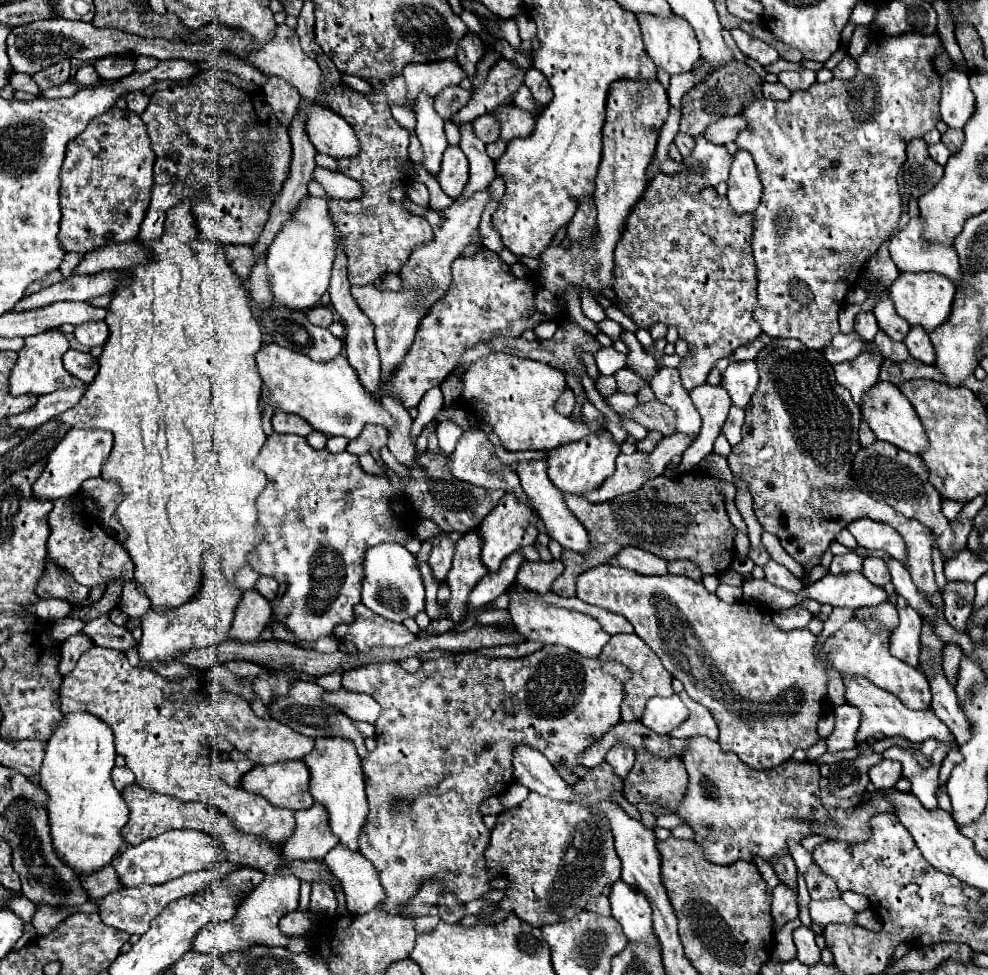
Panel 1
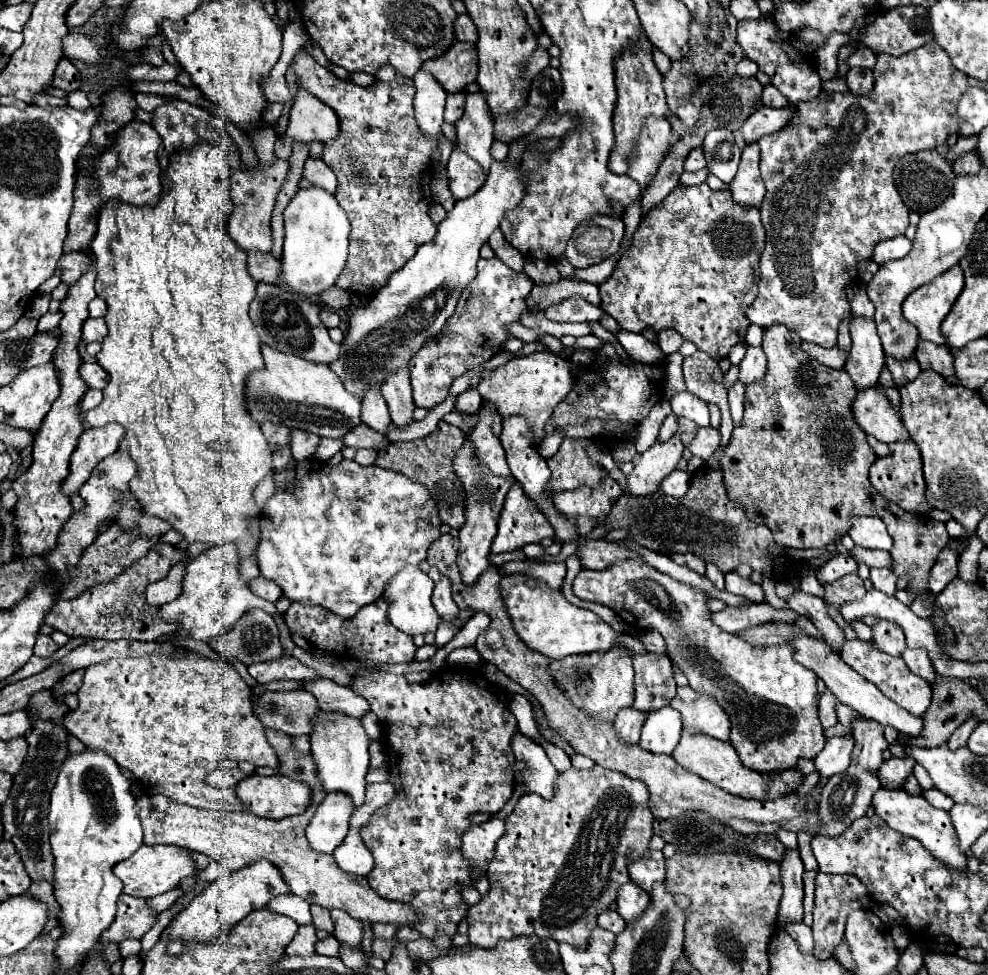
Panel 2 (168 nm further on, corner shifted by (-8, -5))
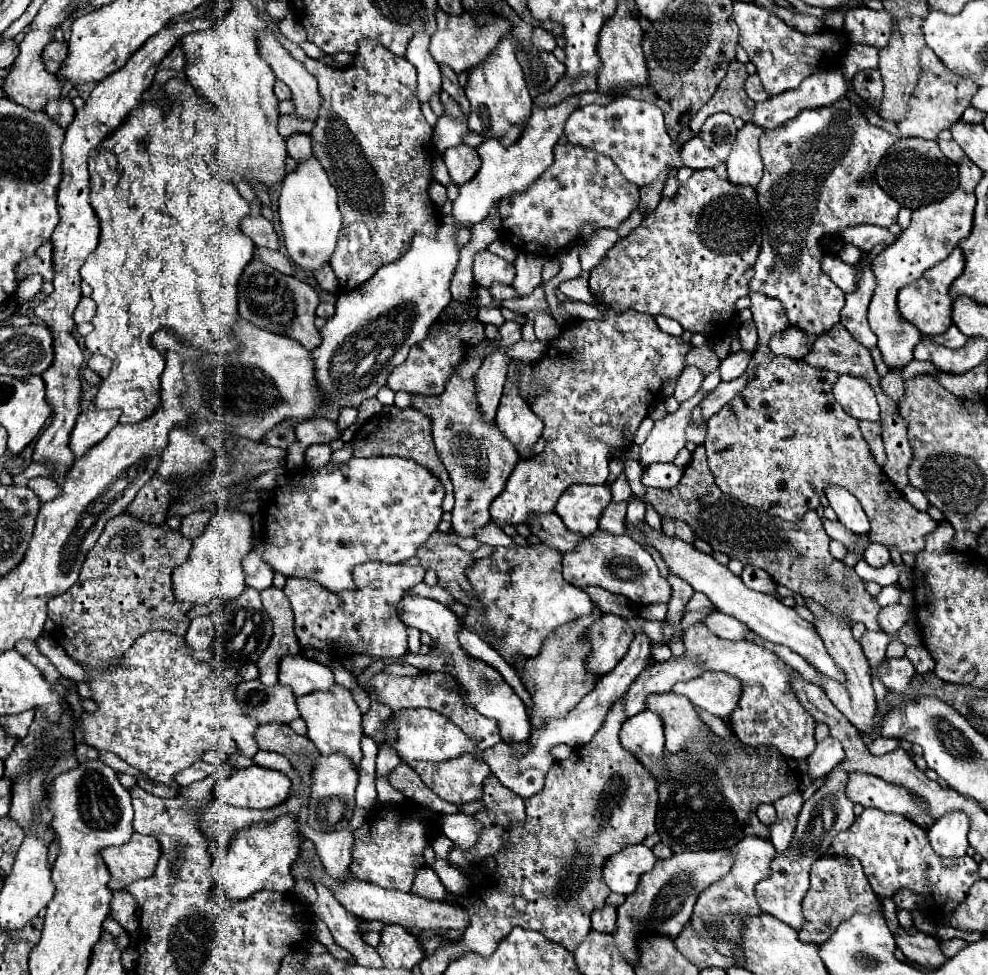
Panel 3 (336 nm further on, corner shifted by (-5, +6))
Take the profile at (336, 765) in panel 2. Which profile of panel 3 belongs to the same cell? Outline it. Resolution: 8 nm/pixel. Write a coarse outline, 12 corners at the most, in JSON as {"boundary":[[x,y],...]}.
{"boundary":[[351,691],[297,697],[321,755],[359,765],[361,711]]}

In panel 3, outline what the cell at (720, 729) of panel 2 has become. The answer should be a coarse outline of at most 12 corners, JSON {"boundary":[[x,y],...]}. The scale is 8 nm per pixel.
{"boundary":[[705,673],[677,681],[673,691],[695,707],[729,719],[741,683]]}

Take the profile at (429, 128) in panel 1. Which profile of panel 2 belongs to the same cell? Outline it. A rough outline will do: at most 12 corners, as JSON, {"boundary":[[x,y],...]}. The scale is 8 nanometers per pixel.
{"boundary":[[418,70],[414,116],[438,140],[448,94]]}

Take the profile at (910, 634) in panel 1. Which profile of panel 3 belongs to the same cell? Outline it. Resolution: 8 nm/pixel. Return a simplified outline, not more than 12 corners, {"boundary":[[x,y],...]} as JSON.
{"boundary":[[923,645],[907,647],[905,657],[917,673],[935,667],[933,657]]}

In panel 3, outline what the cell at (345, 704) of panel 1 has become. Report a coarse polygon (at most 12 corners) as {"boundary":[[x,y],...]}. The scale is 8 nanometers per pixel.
{"boundary":[[303,655],[281,659],[279,681],[297,697],[329,691],[329,667]]}

